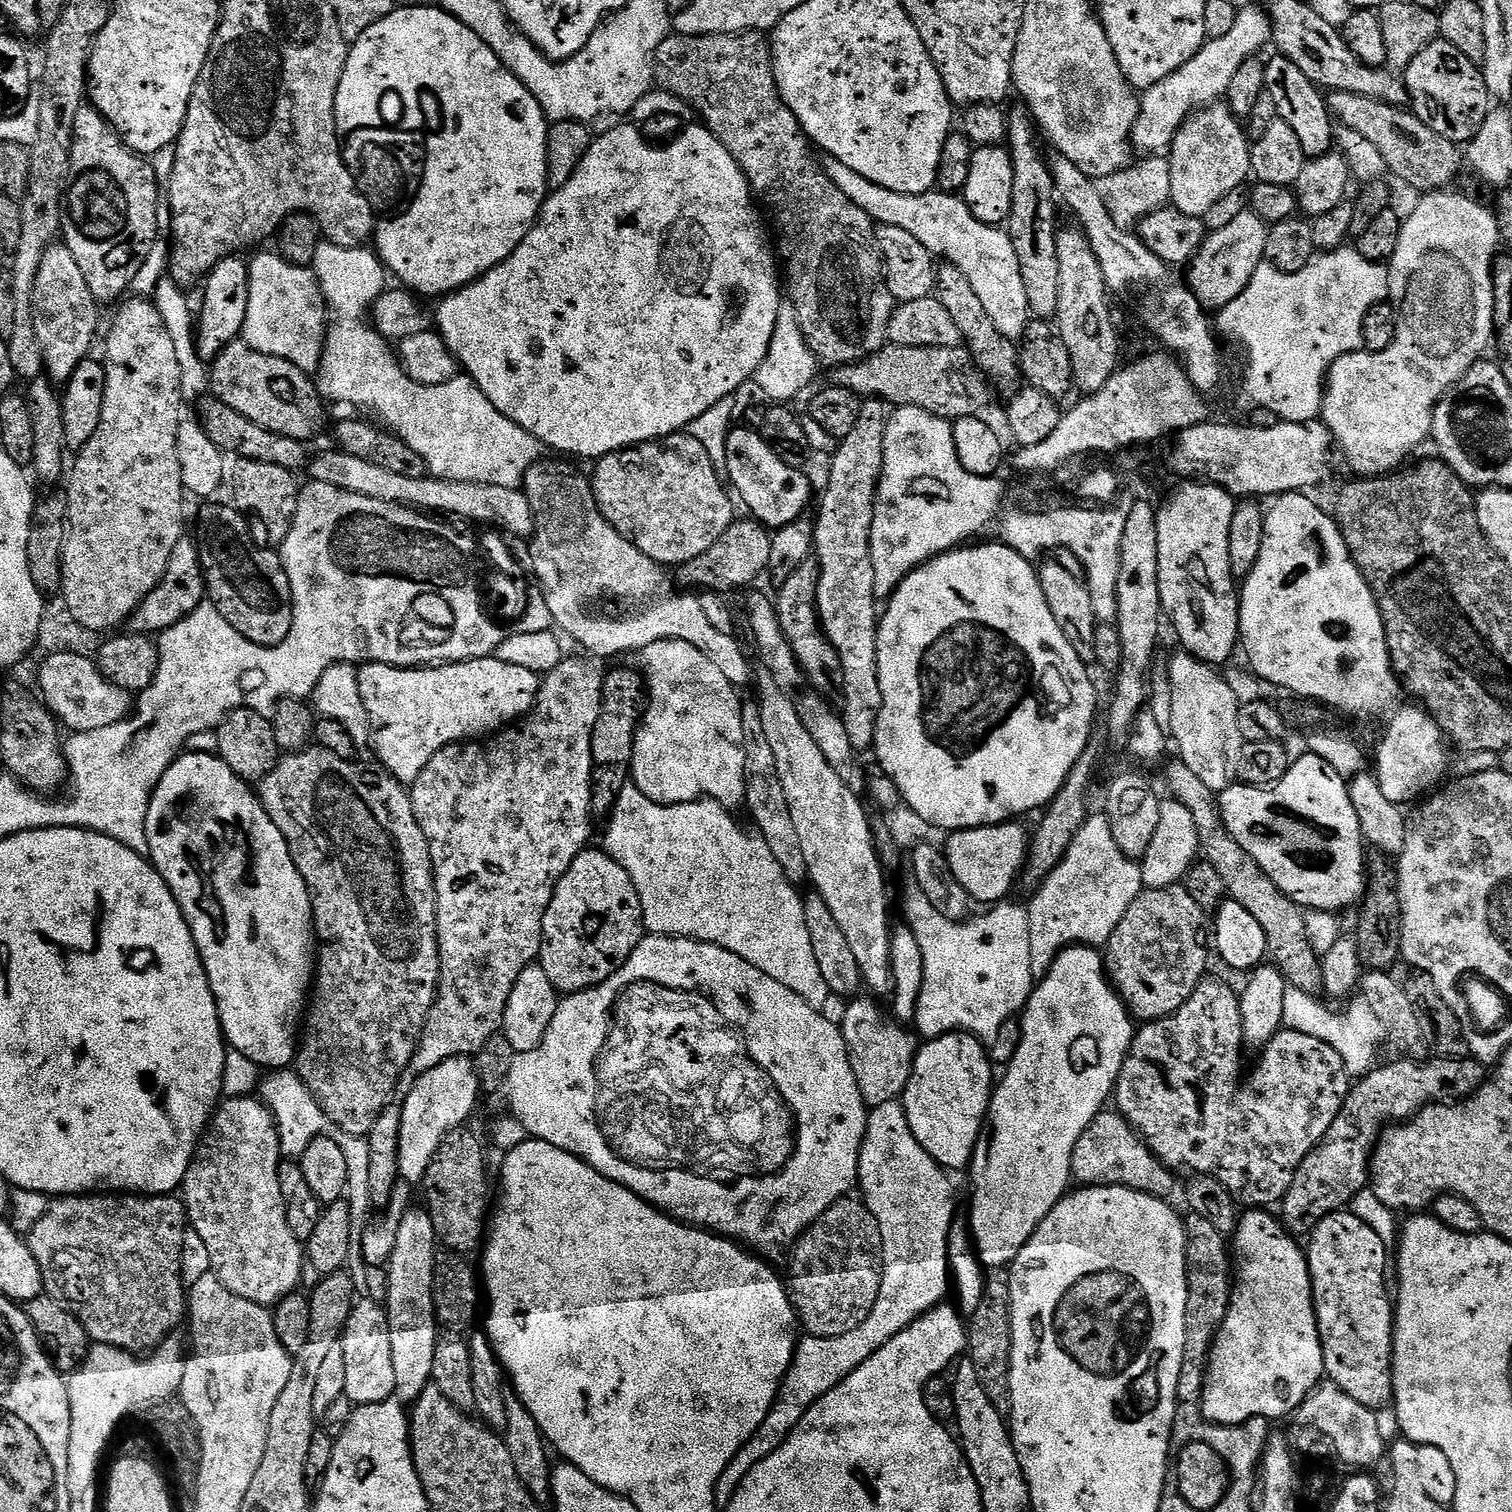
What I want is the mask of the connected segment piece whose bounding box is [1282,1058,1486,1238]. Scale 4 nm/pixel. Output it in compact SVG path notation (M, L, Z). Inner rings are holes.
M1396 1058L1393 1064L1384 1064L1381 1068L1373 1067L1359 1077L1349 1087L1348 1096L1340 1108L1338 1118L1334 1118L1334 1122L1330 1122L1330 1130L1326 1130L1326 1134L1318 1142L1318 1146L1314 1146L1314 1150L1310 1150L1310 1154L1306 1154L1306 1158L1302 1158L1302 1162L1294 1174L1294 1182L1290 1182L1290 1190L1282 1201L1282 1207L1284 1207L1282 1223L1289 1233L1296 1238L1307 1237L1316 1224L1322 1222L1322 1218L1326 1218L1331 1212L1347 1209L1351 1205L1348 1203L1363 1188L1365 1191L1369 1187L1372 1150L1376 1147L1376 1141L1379 1140L1380 1133L1386 1126L1393 1122L1407 1122L1430 1104L1456 1102L1477 1092L1486 1079L1486 1071L1484 1072L1483 1066L1478 1061L1472 1059L1428 1058L1423 1062L1417 1062L1407 1058Z

